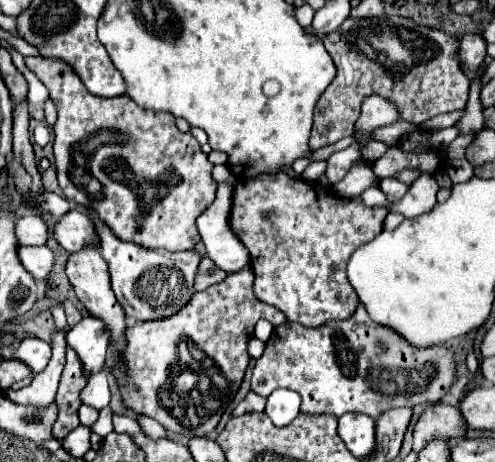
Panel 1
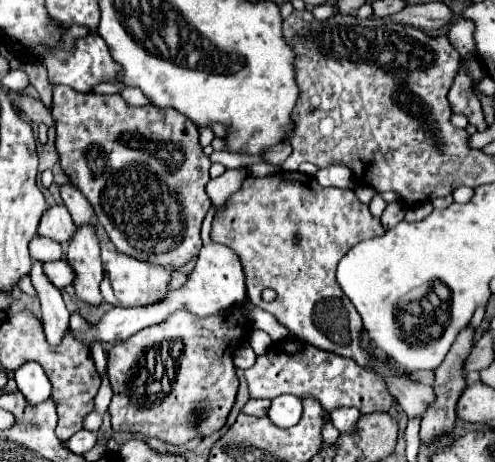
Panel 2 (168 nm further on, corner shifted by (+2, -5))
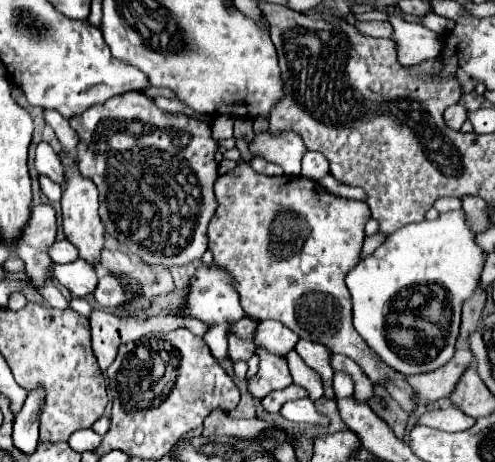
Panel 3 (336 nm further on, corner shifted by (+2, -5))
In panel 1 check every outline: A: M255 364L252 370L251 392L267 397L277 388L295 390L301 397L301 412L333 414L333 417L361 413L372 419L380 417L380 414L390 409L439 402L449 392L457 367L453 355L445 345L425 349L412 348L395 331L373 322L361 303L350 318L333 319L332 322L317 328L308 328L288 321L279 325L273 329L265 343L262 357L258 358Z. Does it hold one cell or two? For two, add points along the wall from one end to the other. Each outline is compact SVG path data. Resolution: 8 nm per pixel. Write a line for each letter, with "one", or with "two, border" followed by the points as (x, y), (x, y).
A: one

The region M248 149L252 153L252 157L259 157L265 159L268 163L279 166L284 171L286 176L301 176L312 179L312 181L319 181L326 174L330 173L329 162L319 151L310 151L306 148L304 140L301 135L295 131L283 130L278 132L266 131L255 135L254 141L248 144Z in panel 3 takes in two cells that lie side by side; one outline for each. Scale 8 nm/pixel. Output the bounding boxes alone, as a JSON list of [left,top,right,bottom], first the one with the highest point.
[[248,131,306,176],[300,151,330,181]]

